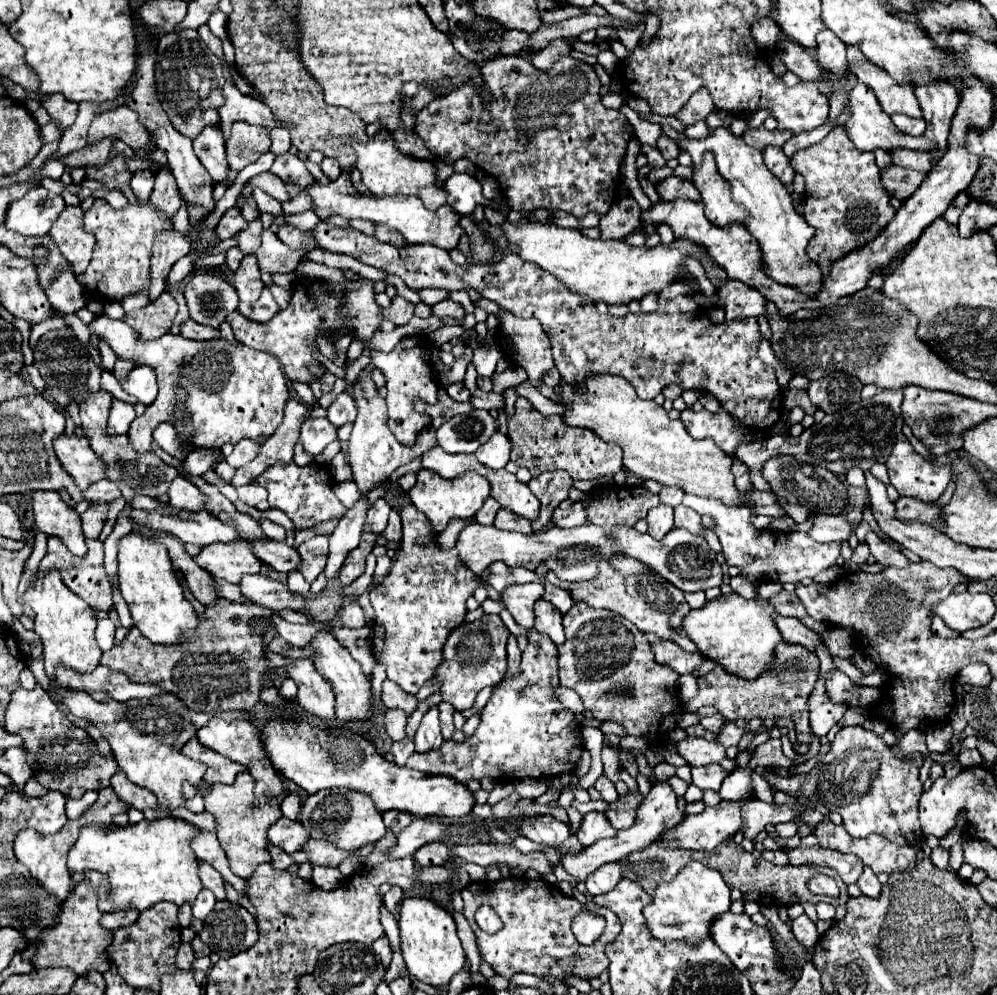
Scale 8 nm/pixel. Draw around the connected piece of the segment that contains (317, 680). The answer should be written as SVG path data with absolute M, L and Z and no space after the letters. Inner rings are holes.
M287 658L289 666L287 672L291 674L291 678L295 680L299 692L297 692L297 702L315 718L321 720L333 720L335 718L335 700L333 700L333 692L331 686L327 684L327 680L323 680L323 676L317 674L315 666L311 660L293 660Z

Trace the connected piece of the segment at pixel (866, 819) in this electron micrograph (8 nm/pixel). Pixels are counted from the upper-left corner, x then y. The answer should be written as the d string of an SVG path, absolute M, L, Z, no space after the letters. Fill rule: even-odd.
M847 726L841 728L831 742L831 750L809 774L779 776L765 772L763 780L777 792L785 792L793 798L809 798L827 808L837 808L843 816L845 830L855 838L881 834L899 846L915 846L917 838L923 840L917 814L919 798L923 794L923 784L919 780L921 766L923 760L919 754L911 760L899 760L881 736L861 726Z

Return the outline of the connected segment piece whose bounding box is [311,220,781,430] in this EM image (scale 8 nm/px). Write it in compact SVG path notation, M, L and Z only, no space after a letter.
M321 220L311 234L321 248L353 256L385 274L397 274L413 290L473 288L483 298L497 302L515 316L539 318L551 340L555 366L569 384L581 384L585 378L609 372L629 380L643 400L653 400L665 386L677 384L681 390L695 388L697 392L713 394L733 418L751 430L767 430L779 420L781 388L775 370L757 356L761 342L757 318L713 324L707 312L693 300L697 292L693 286L695 282L669 284L659 294L659 310L653 314L627 314L625 318L615 318L611 314L599 314L595 304L583 302L583 296L569 292L553 274L547 274L543 268L537 268L537 264L529 264L511 252L505 252L503 260L497 264L457 266L449 258L449 252L441 248L425 244L397 248L381 244L377 238L351 226L339 228Z

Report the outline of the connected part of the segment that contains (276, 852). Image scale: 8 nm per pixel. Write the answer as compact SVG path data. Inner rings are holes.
M269 844L269 854L271 854L271 866L273 868L287 868L289 864L293 864L291 856L273 844Z

